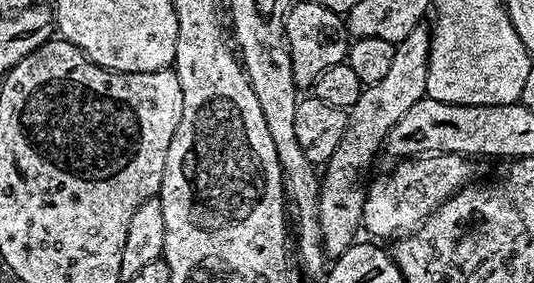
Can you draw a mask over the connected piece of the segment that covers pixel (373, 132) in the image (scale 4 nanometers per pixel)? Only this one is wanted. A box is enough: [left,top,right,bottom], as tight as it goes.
[319,23,431,258]

